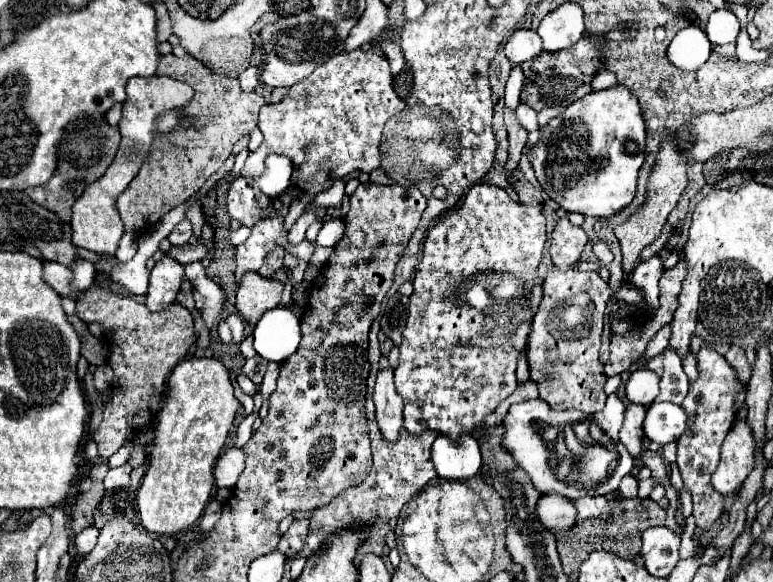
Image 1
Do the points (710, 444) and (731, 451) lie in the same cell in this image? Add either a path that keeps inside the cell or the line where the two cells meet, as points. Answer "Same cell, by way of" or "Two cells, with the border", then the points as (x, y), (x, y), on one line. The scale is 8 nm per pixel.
Two cells, with the border (723, 496), (712, 486), (711, 477), (719, 464), (722, 444), (737, 418)

